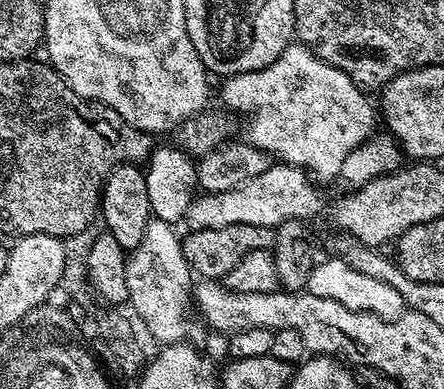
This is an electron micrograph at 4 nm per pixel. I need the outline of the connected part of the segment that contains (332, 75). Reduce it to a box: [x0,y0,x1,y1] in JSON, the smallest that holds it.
[221,41,375,181]

